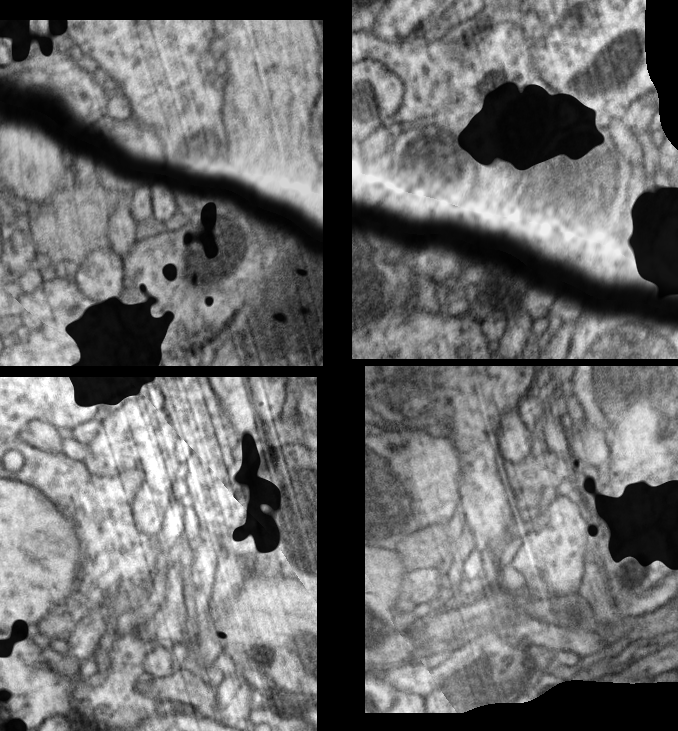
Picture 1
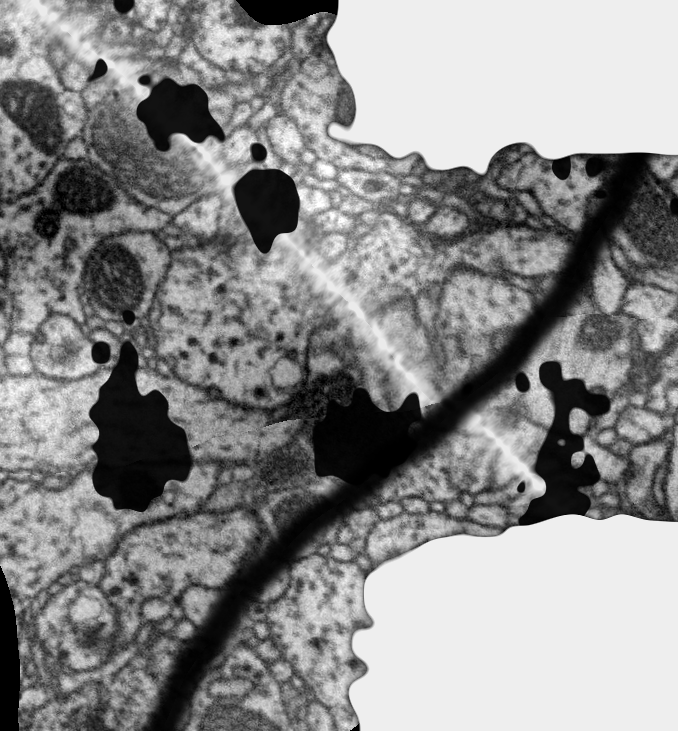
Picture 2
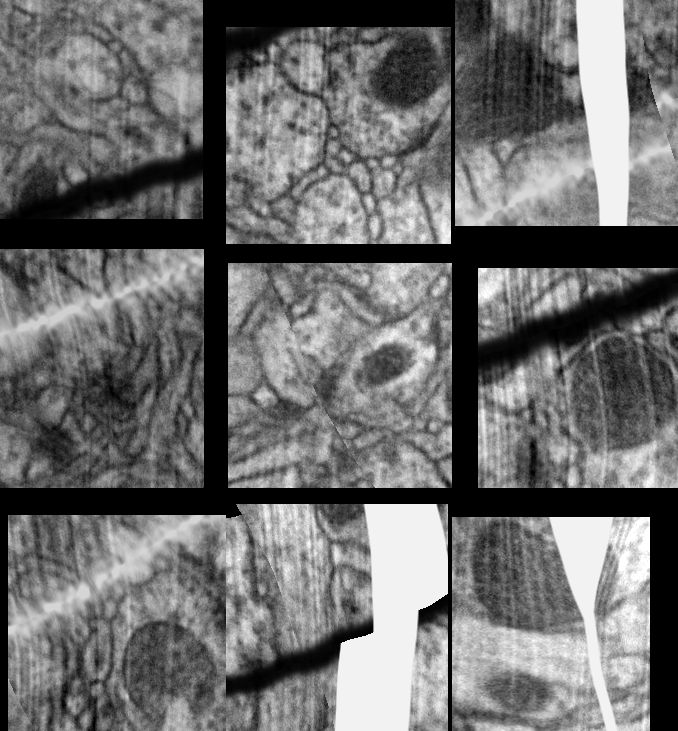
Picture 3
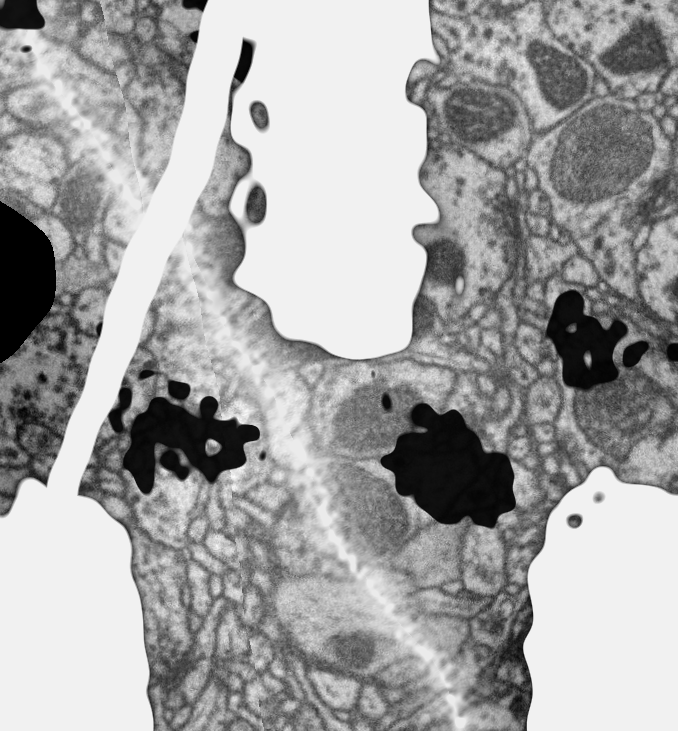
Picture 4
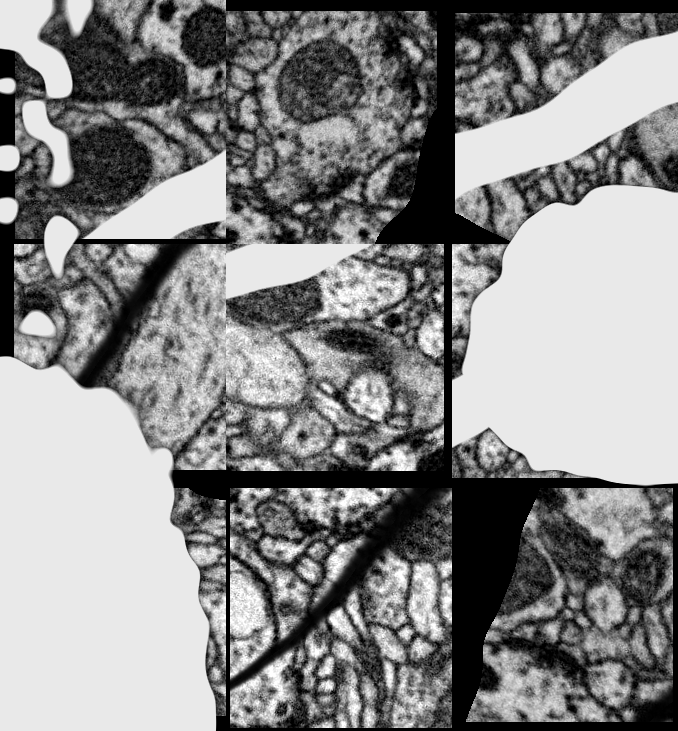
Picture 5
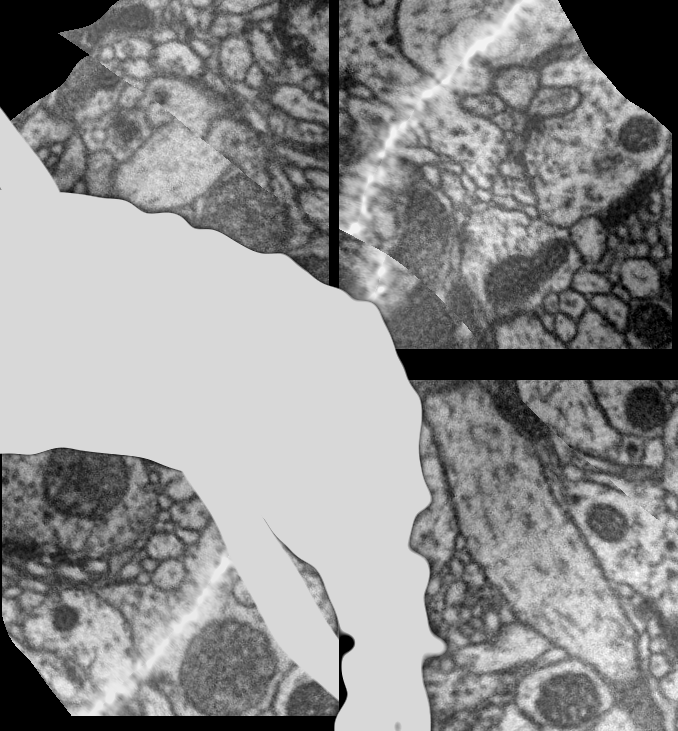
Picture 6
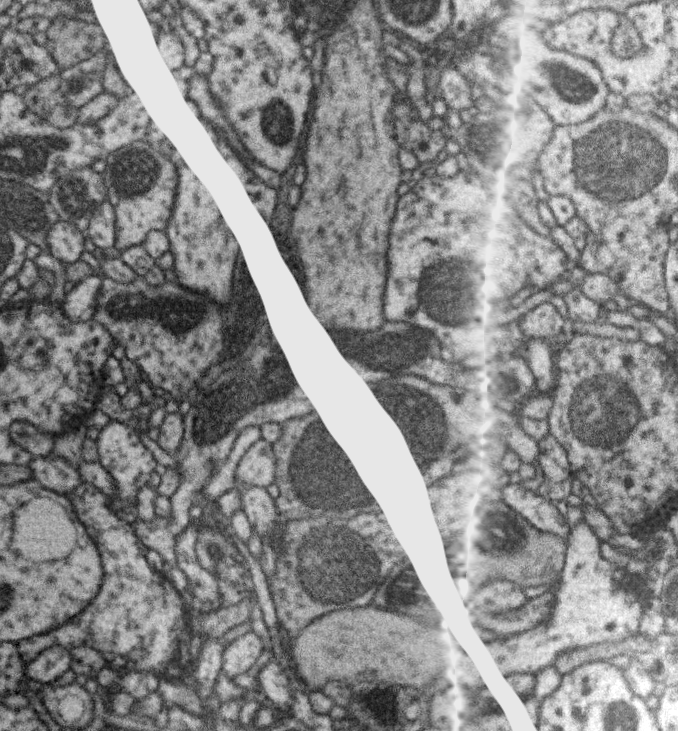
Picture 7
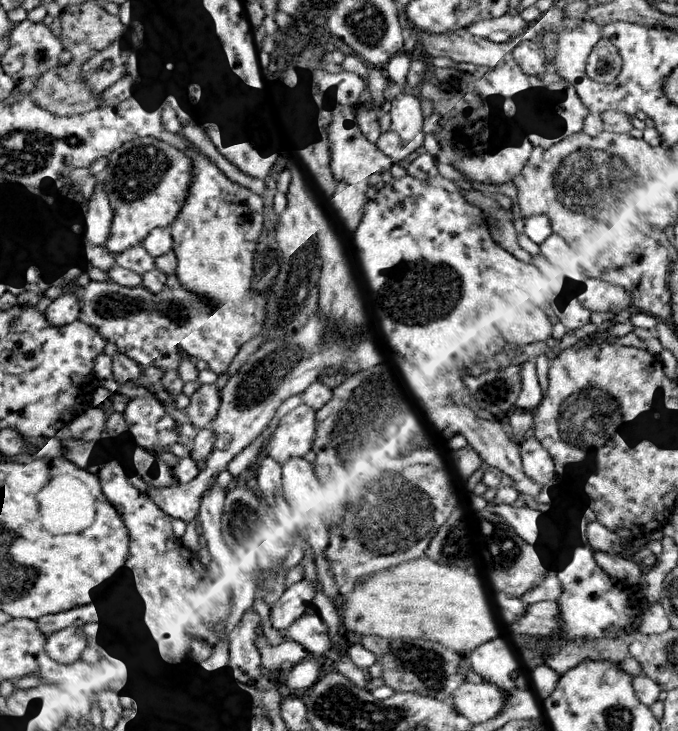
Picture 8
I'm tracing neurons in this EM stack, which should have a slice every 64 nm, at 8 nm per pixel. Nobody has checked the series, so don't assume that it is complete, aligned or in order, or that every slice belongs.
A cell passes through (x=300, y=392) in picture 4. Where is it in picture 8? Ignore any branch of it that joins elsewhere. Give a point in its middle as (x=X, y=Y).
(x=294, y=436)

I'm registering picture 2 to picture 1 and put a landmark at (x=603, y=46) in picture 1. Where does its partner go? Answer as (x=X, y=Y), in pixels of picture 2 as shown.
(x=13, y=120)

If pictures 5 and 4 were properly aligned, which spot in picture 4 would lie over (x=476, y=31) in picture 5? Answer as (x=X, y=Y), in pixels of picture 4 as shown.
(x=176, y=682)

